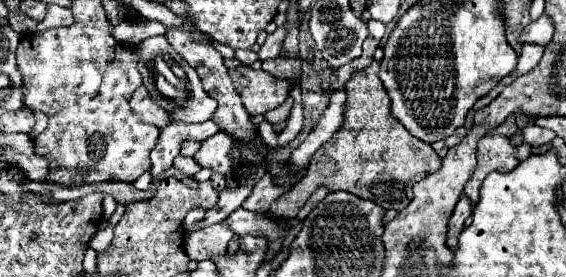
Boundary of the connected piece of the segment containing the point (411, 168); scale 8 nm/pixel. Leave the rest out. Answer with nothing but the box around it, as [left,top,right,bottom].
[269,62,441,220]

